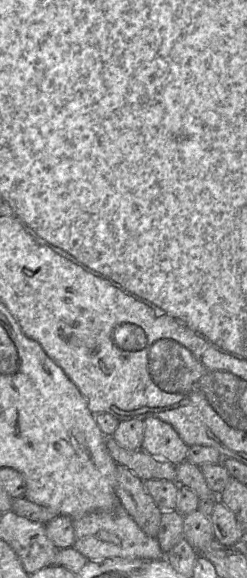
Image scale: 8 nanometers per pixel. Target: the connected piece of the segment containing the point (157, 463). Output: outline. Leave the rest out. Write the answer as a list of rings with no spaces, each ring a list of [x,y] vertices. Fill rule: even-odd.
[[[112,437],[106,438],[106,447],[118,465],[127,467],[143,481],[150,479],[176,481],[176,465],[166,459],[154,457],[142,449],[127,450]]]

